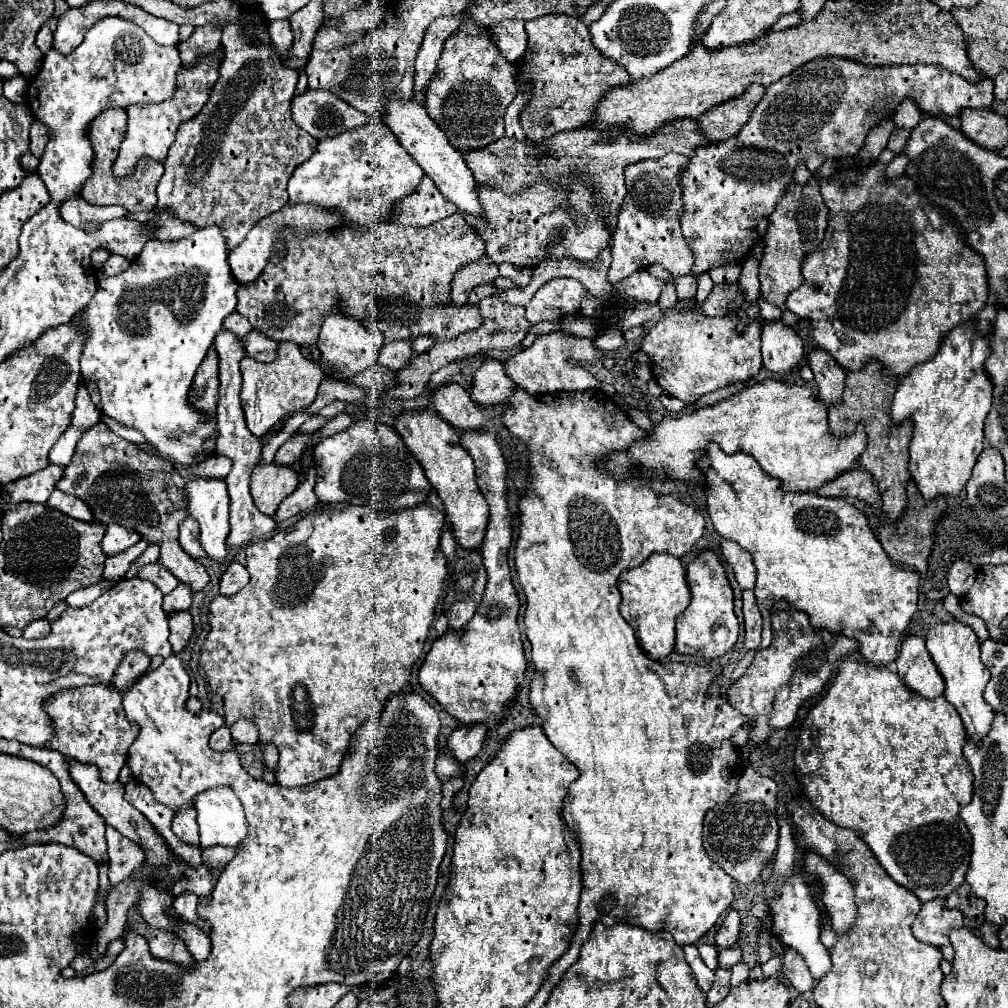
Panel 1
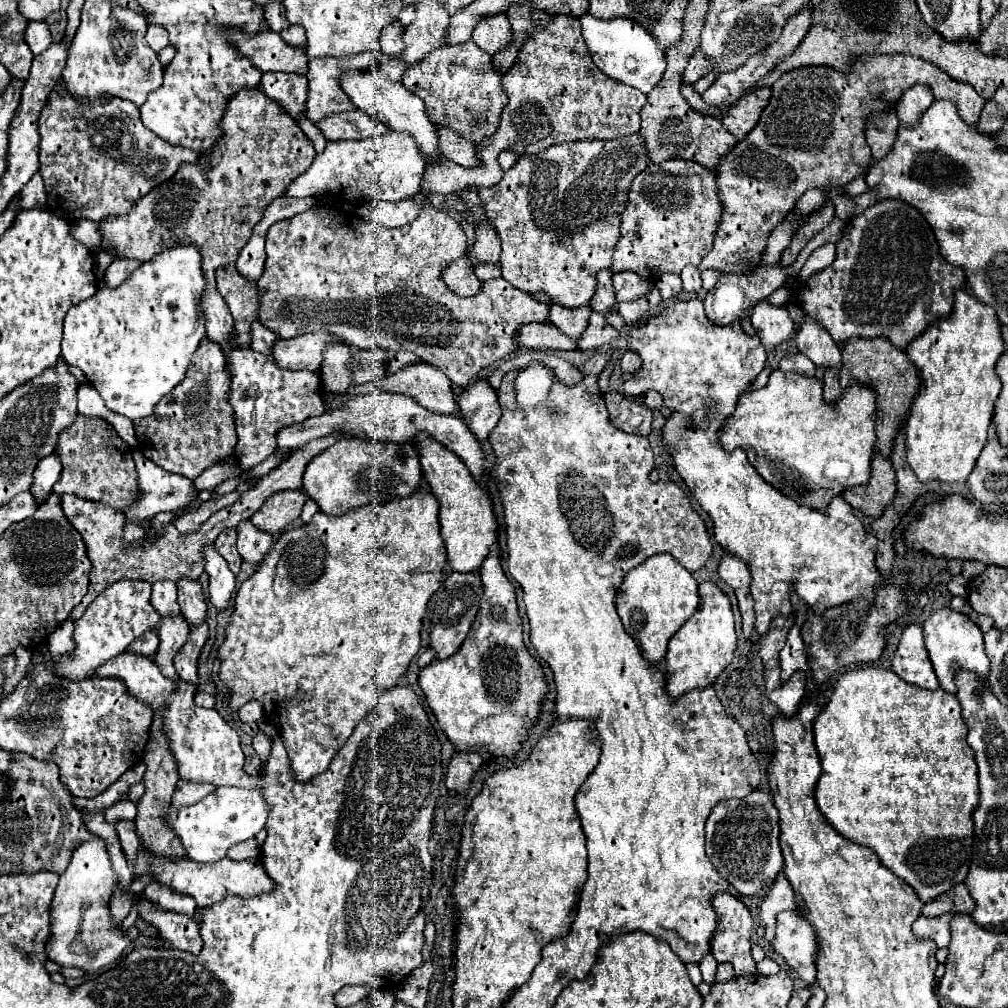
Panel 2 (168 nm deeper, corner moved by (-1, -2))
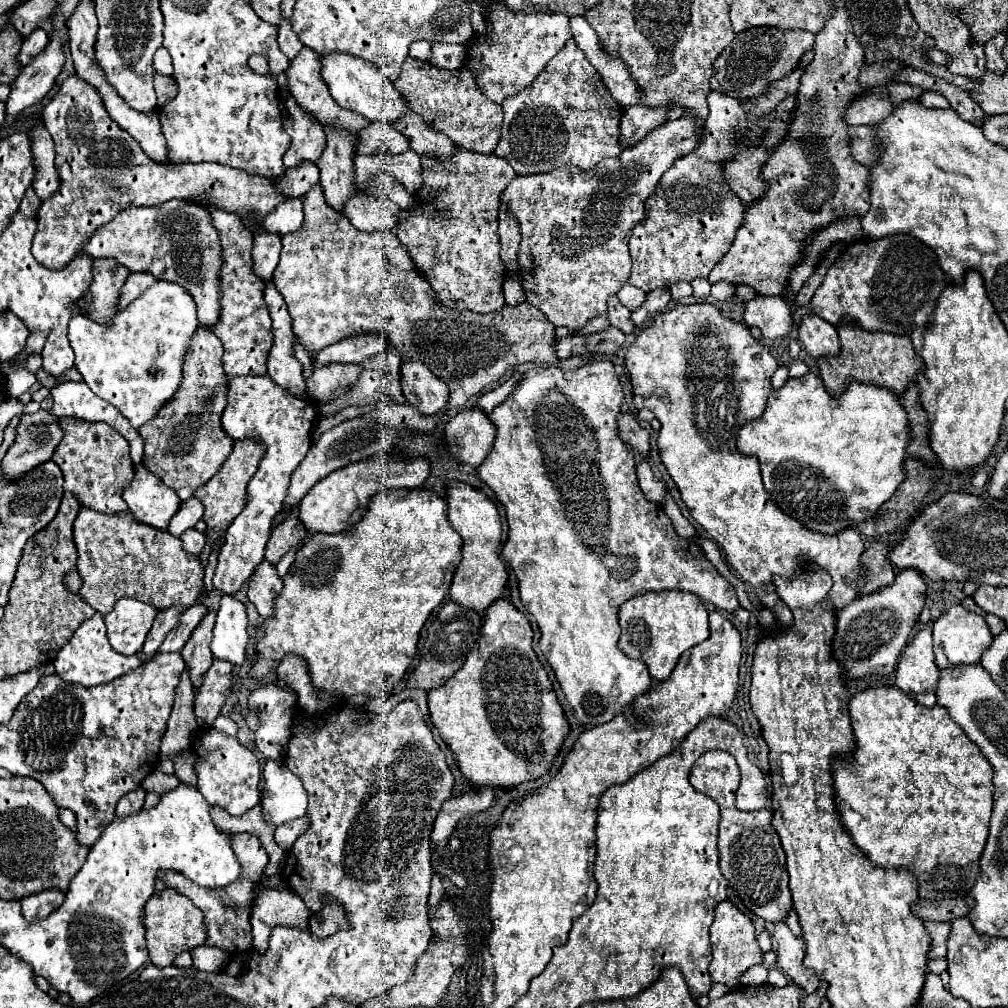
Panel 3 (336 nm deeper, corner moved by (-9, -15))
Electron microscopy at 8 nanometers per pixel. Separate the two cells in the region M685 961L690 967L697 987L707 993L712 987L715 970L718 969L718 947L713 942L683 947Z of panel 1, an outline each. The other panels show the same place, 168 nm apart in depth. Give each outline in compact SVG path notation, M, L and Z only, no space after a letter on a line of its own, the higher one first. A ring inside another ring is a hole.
M710 942L706 944L698 944L697 948L705 966L707 966L707 968L710 970L717 970L719 951L718 947L715 947L713 942Z
M687 945L683 947L685 961L690 967L692 976L694 976L697 987L701 992L707 993L712 987L715 971L705 966L701 958L697 945Z

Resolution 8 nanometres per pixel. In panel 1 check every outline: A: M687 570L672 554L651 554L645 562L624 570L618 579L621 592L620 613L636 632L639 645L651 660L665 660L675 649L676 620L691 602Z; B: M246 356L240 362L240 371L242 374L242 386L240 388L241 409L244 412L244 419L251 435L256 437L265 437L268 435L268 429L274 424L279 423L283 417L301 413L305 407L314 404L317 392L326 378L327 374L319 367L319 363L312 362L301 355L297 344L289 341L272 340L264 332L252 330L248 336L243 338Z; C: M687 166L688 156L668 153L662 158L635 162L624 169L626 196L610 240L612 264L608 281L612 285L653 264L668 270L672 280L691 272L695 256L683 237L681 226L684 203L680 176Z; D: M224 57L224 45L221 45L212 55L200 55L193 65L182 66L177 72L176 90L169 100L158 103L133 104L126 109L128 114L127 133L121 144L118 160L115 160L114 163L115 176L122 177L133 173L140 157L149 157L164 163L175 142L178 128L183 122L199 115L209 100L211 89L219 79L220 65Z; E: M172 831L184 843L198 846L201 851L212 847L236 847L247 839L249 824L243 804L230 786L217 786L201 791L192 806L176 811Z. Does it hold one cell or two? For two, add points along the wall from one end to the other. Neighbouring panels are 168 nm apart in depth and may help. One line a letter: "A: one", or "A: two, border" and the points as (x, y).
A: one
B: two, border (280, 341), (276, 357), (273, 361), (264, 362), (246, 356)
C: one
D: one
E: two, border (192, 804), (198, 831), (198, 845)

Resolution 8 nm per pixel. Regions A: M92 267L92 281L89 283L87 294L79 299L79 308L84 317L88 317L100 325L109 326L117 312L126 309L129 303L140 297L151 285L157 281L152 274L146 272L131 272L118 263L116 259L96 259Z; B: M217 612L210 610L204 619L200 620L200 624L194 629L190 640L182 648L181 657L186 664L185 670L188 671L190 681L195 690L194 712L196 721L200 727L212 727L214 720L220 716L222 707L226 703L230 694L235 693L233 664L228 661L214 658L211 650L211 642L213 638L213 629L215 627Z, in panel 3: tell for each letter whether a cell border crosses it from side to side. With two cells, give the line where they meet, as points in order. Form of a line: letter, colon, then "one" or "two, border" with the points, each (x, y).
A: two, border (130, 271), (120, 287), (119, 297), (116, 302), (117, 311)
B: two, border (214, 658), (203, 675), (199, 687), (195, 690)

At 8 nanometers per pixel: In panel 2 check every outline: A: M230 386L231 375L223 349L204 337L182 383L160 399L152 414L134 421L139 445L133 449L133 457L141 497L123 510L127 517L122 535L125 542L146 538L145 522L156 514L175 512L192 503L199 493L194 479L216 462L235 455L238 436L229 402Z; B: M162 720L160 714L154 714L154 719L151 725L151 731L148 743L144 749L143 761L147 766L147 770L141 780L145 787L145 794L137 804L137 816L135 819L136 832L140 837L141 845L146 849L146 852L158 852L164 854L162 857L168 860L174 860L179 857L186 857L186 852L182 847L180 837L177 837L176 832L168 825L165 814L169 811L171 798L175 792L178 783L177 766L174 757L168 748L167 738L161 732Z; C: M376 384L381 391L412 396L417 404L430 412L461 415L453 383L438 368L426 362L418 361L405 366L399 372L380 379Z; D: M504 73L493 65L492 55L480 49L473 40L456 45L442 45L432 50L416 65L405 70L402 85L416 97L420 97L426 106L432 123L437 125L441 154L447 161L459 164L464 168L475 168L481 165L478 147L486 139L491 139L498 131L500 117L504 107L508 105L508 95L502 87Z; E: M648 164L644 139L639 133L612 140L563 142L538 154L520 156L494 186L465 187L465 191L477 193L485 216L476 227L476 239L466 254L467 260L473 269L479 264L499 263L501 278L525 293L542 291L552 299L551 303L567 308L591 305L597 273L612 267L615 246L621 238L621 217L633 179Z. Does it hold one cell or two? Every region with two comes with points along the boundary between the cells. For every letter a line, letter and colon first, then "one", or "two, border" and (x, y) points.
A: two, border (138, 448), (146, 457), (166, 470), (179, 473), (193, 481)
B: one
C: one
D: two, border (437, 127), (447, 127), (476, 145)
E: two, border (482, 223), (490, 225), (499, 240), (499, 262)

